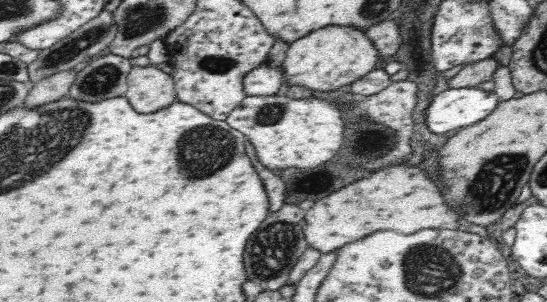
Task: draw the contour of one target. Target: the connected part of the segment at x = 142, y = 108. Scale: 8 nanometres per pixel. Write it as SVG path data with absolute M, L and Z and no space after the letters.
M155 65L133 66L127 78L125 97L140 114L152 114L177 100L173 76Z

